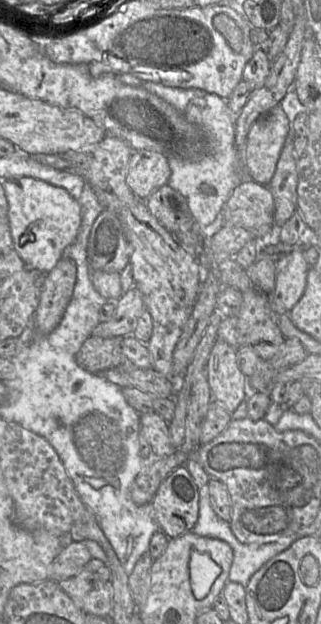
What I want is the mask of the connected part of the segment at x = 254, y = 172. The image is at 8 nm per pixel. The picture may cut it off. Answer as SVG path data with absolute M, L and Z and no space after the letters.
M280 104L252 124L243 148L243 168L251 180L269 185L289 128L289 119Z

